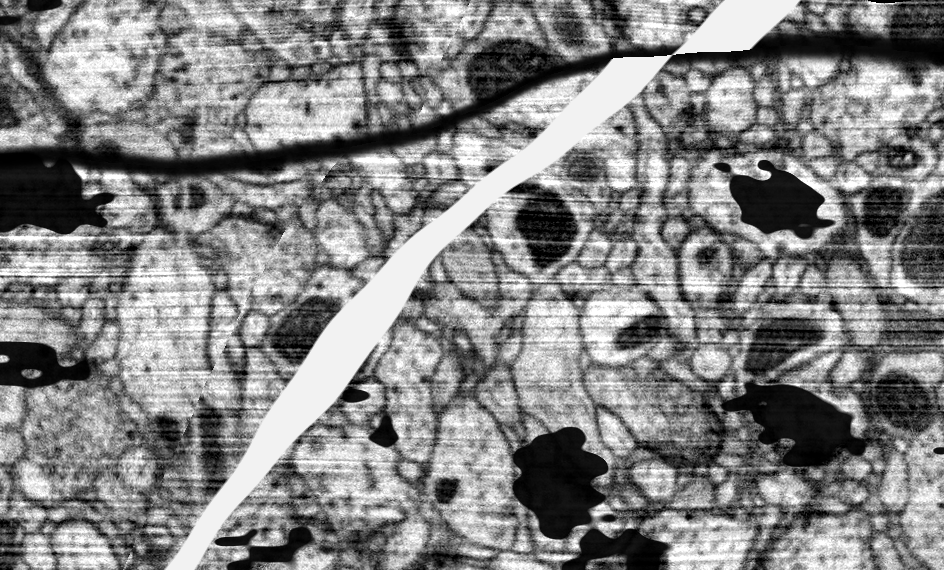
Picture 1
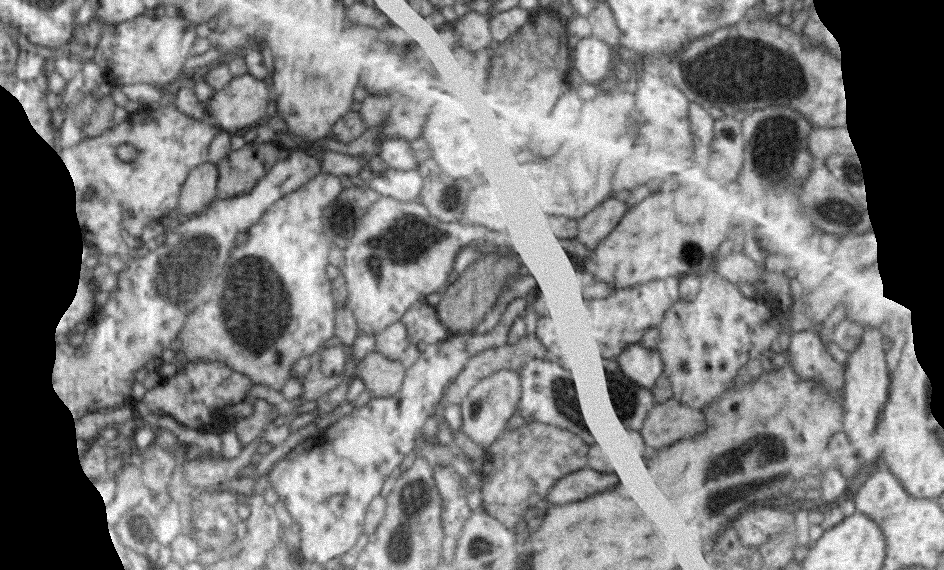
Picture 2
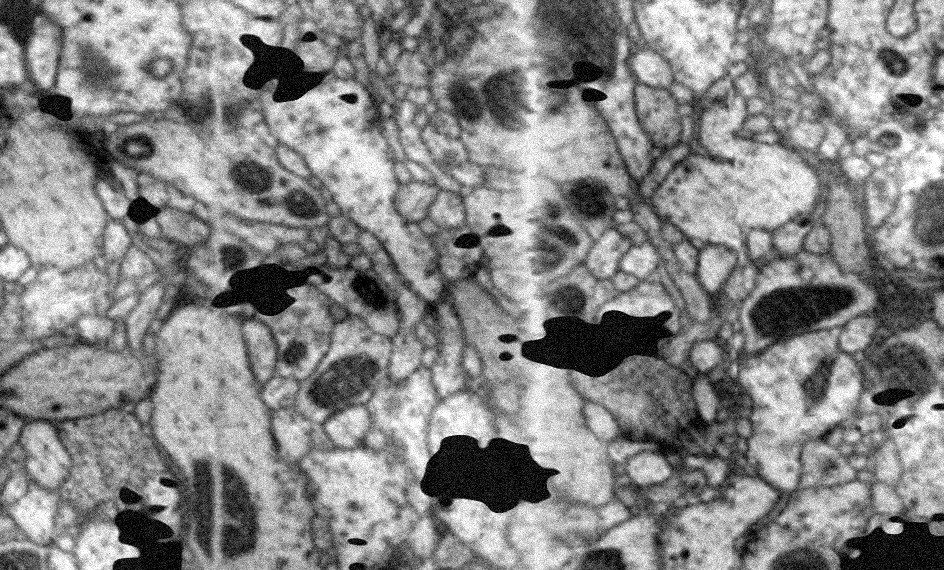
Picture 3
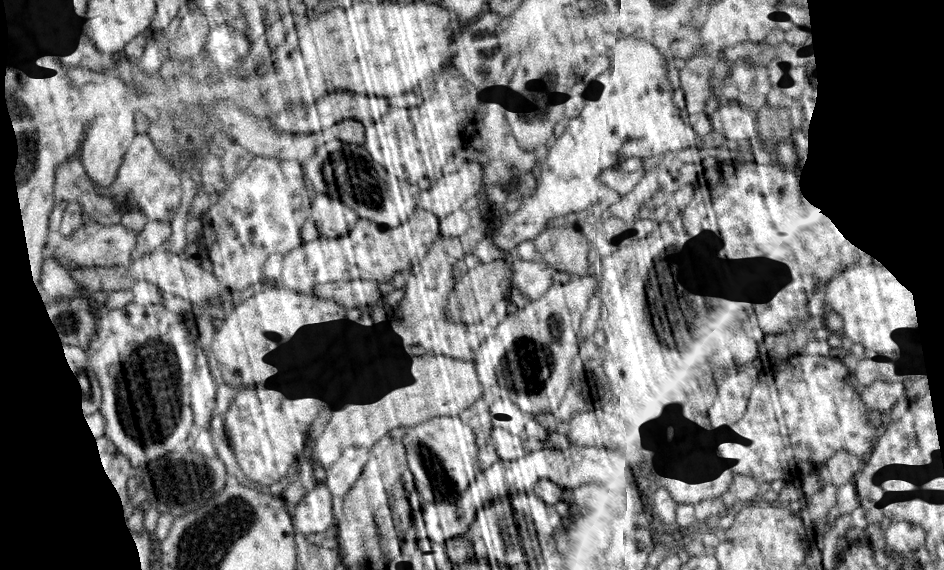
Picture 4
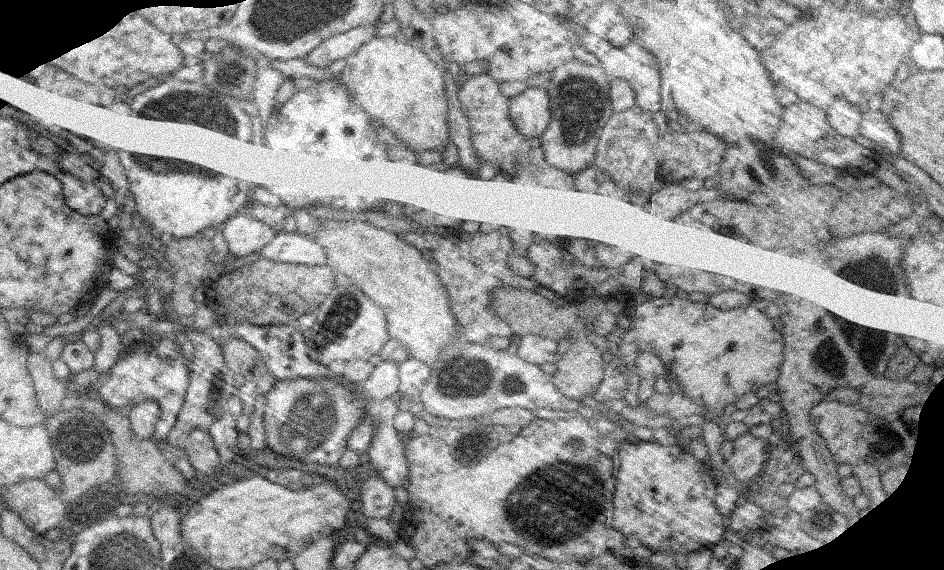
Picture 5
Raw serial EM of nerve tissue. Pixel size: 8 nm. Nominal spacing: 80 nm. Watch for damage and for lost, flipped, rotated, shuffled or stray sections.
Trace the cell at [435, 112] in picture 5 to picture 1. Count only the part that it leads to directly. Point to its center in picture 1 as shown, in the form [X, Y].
[471, 482]

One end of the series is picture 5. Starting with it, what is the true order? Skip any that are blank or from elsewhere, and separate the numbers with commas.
5, 4, 1, 2, 3

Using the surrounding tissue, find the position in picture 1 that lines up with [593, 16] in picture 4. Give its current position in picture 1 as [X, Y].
[193, 136]

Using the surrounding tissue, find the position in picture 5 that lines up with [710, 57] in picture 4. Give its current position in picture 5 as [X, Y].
[796, 415]

